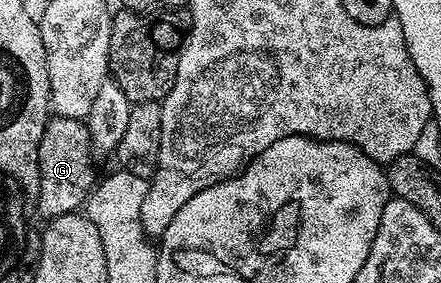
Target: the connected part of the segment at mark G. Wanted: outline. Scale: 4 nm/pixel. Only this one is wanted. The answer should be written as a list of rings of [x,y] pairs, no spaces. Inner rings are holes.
[[[57,116],[47,121],[38,149],[40,188],[36,210],[37,213],[43,214],[43,219],[59,218],[81,211],[85,207],[90,191],[96,185],[94,161],[96,155],[90,146],[90,133],[85,121]]]

